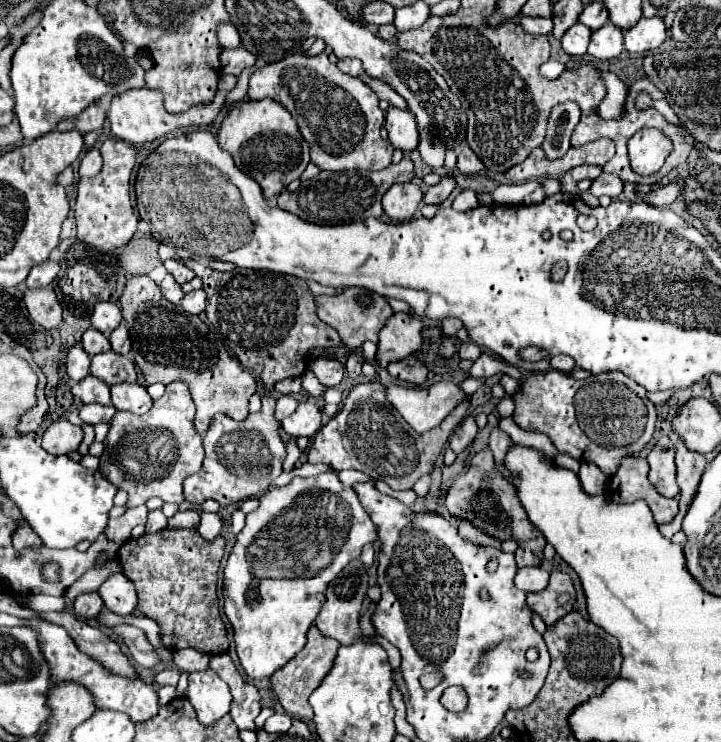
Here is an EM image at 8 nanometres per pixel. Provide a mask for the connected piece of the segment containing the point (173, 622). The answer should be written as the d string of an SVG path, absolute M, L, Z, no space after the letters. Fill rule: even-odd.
M165 528L155 534L143 534L141 538L129 538L117 552L117 560L123 568L123 574L135 584L139 604L137 610L153 618L165 632L163 642L171 650L181 650L187 646L193 646L205 654L223 654L229 646L227 630L221 622L219 614L219 600L217 600L217 570L223 558L225 540L223 536L217 536L215 540L205 540L195 528Z

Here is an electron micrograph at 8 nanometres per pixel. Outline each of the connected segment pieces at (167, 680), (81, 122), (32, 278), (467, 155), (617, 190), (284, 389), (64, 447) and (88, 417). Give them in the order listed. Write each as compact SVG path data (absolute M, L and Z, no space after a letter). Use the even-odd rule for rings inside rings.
M165 668L163 672L159 672L157 676L155 676L155 682L159 684L159 686L177 686L177 682L179 682L179 670L173 670L173 668Z
M89 104L79 116L69 118L67 124L57 124L57 130L79 130L81 134L87 134L91 130L101 130L105 122L105 112L97 108L97 104Z
M47 260L47 262L35 266L35 268L29 272L25 284L27 284L27 288L45 288L45 286L49 286L49 284L55 280L57 272L59 272L59 264Z
M463 146L461 148L461 152L459 152L459 156L457 156L457 170L461 172L461 174L477 174L477 172L481 172L485 166L483 166L483 162L475 156L475 152L469 148L469 146Z
M601 174L595 182L593 182L593 186L591 186L591 194L595 194L595 196L603 196L603 194L607 194L607 196L611 196L611 198L619 198L621 194L623 194L623 186L625 186L625 182L619 178L619 176L615 176L615 174Z
M289 378L289 380L283 380L283 382L277 382L275 384L275 392L277 394L299 394L301 392L301 378Z
M57 420L45 430L43 448L49 454L69 454L79 448L81 440L83 440L81 426L75 426L67 420Z
M87 404L81 408L79 412L79 418L85 422L85 424L99 424L99 422L111 422L113 414L117 410L113 406L101 406L101 404Z

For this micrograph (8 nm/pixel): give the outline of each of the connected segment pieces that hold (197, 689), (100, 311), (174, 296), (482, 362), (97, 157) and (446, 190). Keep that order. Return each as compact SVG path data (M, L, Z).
M213 670L191 672L187 700L195 708L197 720L203 726L213 726L217 720L229 714L231 692L229 686Z
M99 302L91 316L93 328L101 330L103 334L109 334L111 330L115 330L121 324L121 320L123 320L121 310L115 302Z
M167 274L165 278L163 278L163 282L161 282L161 292L163 292L163 296L169 300L169 302L173 302L173 304L181 304L181 298L183 298L183 290L181 290L181 286L175 282L175 278L171 276L171 274Z
M481 354L479 360L469 370L469 376L473 376L473 378L489 378L489 376L499 373L507 374L518 382L522 382L522 376L518 368L505 364L505 362L493 358L489 354Z
M91 148L79 166L79 176L97 176L101 170L101 154L99 148Z
M445 176L445 178L441 178L439 184L431 186L431 188L425 192L423 202L425 202L425 204L441 204L441 202L451 194L453 188L455 188L455 178Z

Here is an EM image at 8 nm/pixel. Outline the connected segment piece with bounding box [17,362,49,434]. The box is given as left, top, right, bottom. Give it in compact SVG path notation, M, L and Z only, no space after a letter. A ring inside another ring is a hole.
M33 362L33 370L37 372L39 376L39 384L37 384L37 406L27 412L21 422L17 426L19 434L31 434L31 432L37 432L39 430L39 424L45 420L47 416L47 400L45 400L45 374L39 370L39 366Z

